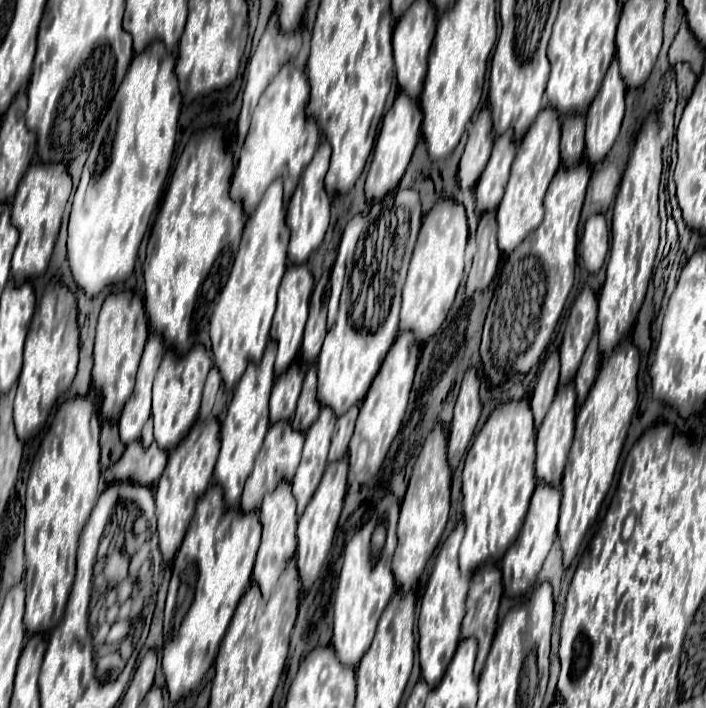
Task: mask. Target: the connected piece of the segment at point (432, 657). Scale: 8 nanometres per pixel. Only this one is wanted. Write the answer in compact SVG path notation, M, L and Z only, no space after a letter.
M458 524L458 528L448 536L440 554L434 560L432 574L422 598L422 610L418 618L418 636L420 636L418 648L420 648L422 680L430 688L436 688L436 684L440 684L460 642L460 624L464 618L464 604L466 604L466 594L470 584L470 578L466 578L458 566L458 548L460 548L462 536L464 536L464 524Z

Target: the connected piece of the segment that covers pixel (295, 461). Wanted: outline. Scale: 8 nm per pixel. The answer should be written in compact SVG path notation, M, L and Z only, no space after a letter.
M290 422L288 424L272 424L270 426L270 430L266 434L266 440L264 440L264 446L262 446L258 458L256 458L254 472L250 474L250 478L246 480L246 486L244 486L244 494L242 494L242 502L240 502L242 512L258 512L264 496L268 492L276 490L276 486L282 480L292 484L292 476L296 474L296 468L300 464L302 446L304 446L304 436L300 432L296 432L290 426Z

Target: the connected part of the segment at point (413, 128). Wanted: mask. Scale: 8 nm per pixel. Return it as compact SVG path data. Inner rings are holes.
M400 92L396 96L392 108L386 112L382 126L380 126L378 140L374 144L372 164L370 164L370 170L366 176L366 198L368 198L368 202L382 200L388 192L392 192L400 184L400 180L402 180L402 176L410 164L412 152L416 148L416 142L420 136L420 126L422 126L422 110L406 94Z

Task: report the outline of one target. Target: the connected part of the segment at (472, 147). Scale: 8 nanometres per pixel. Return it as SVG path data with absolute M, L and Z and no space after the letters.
M484 108L478 114L478 118L474 120L466 150L464 150L462 160L460 160L458 180L460 180L462 188L472 188L478 182L478 178L482 176L482 172L490 160L490 154L492 154L494 138L496 138L496 134L492 128L490 110Z

